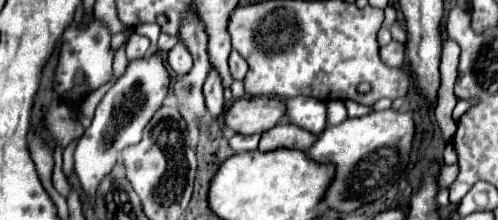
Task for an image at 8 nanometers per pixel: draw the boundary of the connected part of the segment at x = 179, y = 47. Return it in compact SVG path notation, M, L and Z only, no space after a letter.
M176 43L168 51L168 65L170 65L170 69L176 75L186 75L192 69L192 55L190 55L190 51L182 43Z

